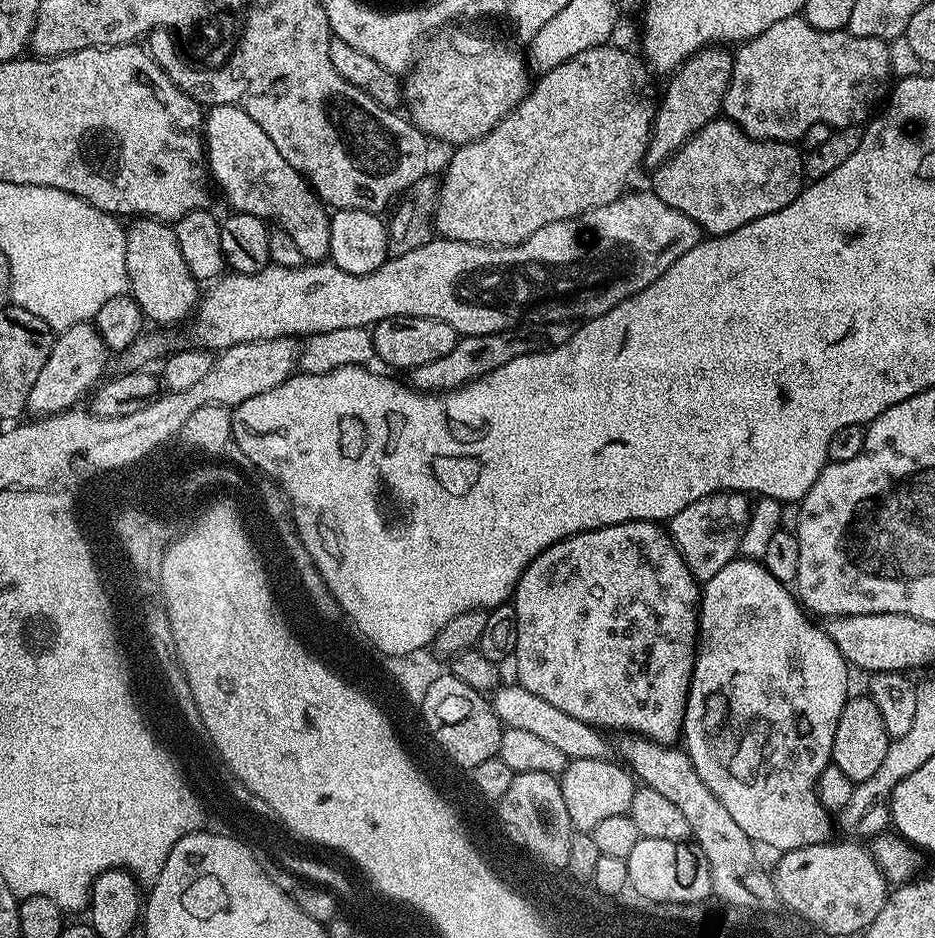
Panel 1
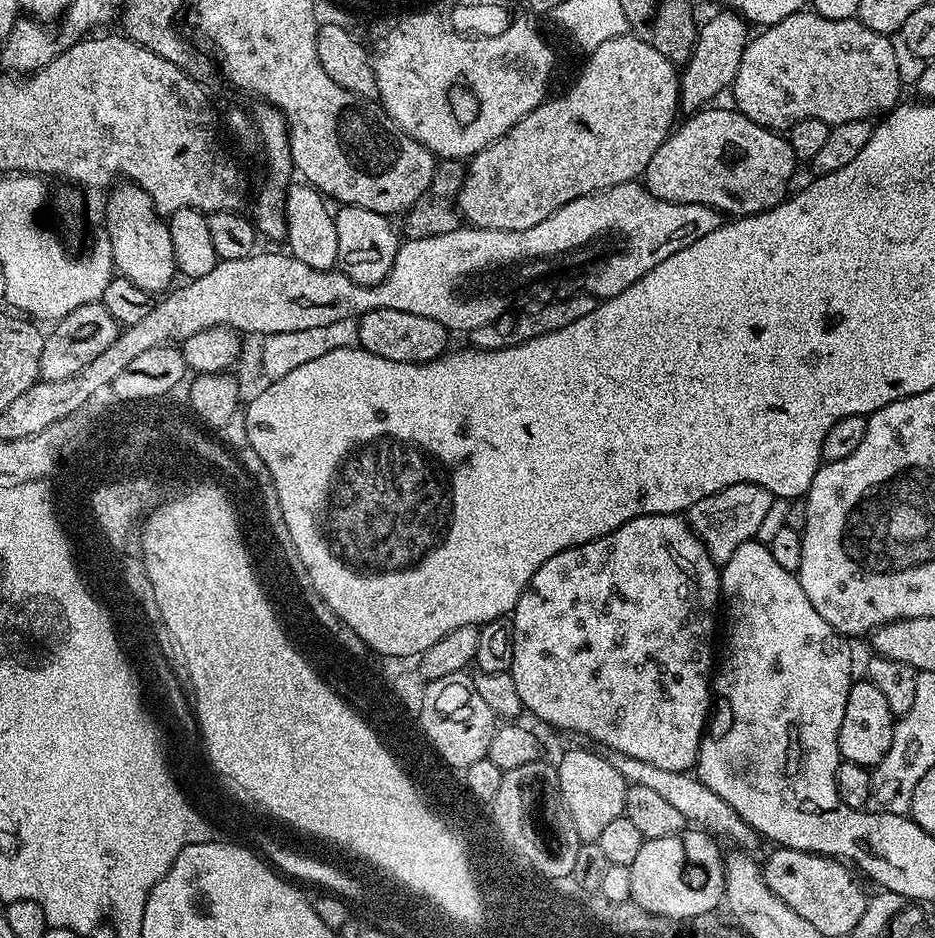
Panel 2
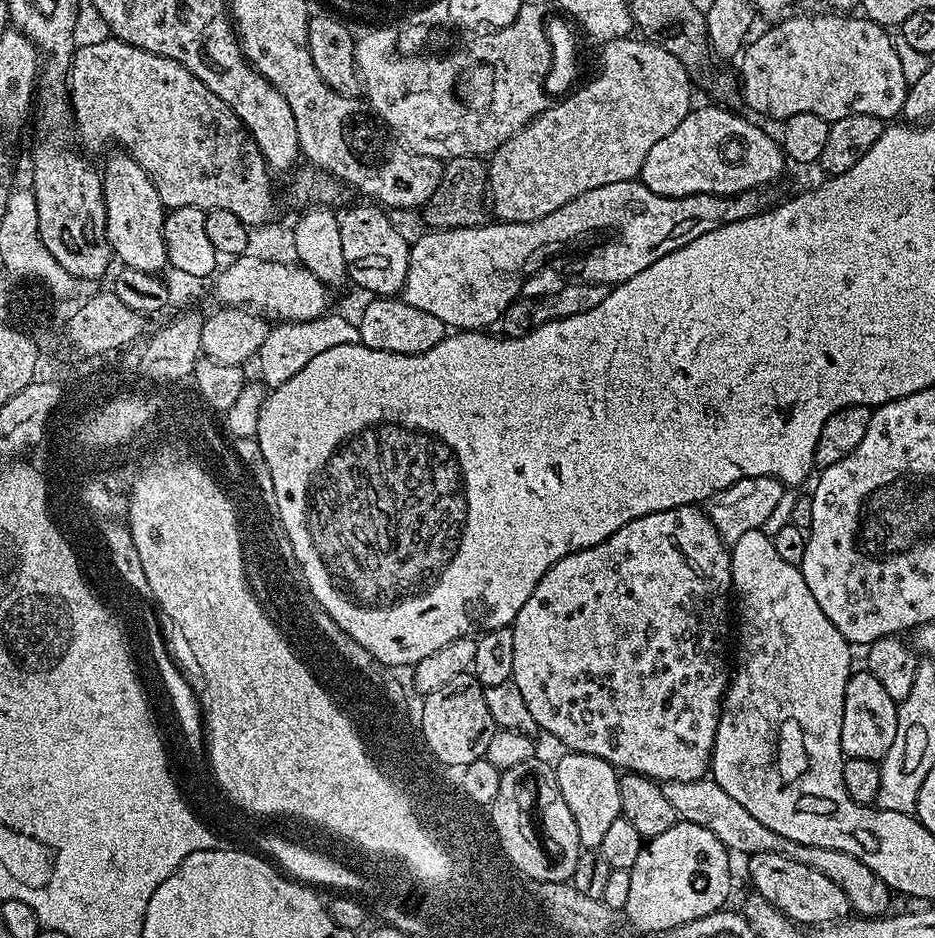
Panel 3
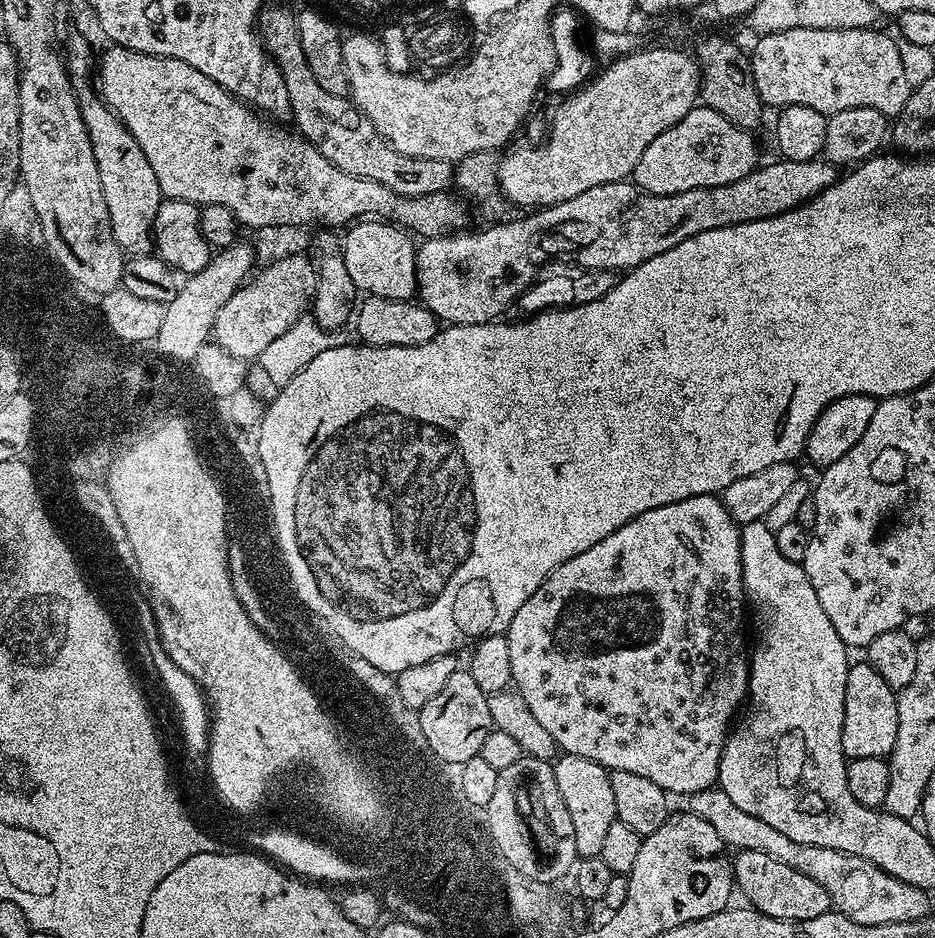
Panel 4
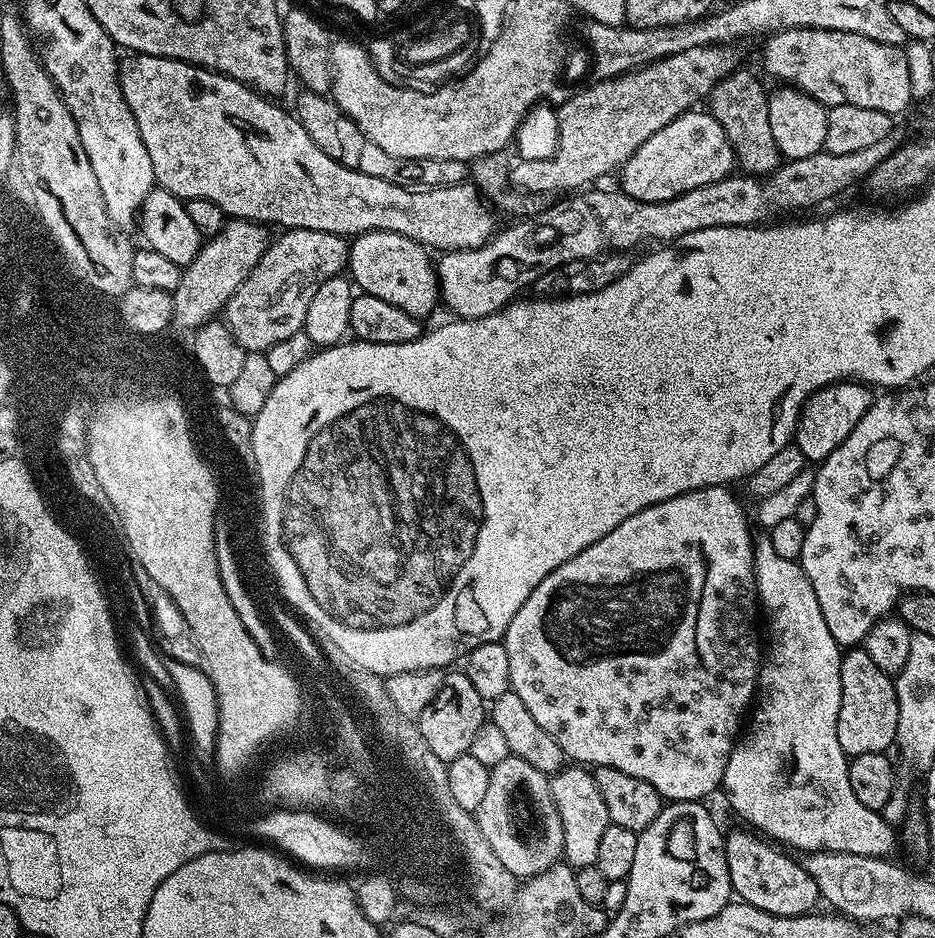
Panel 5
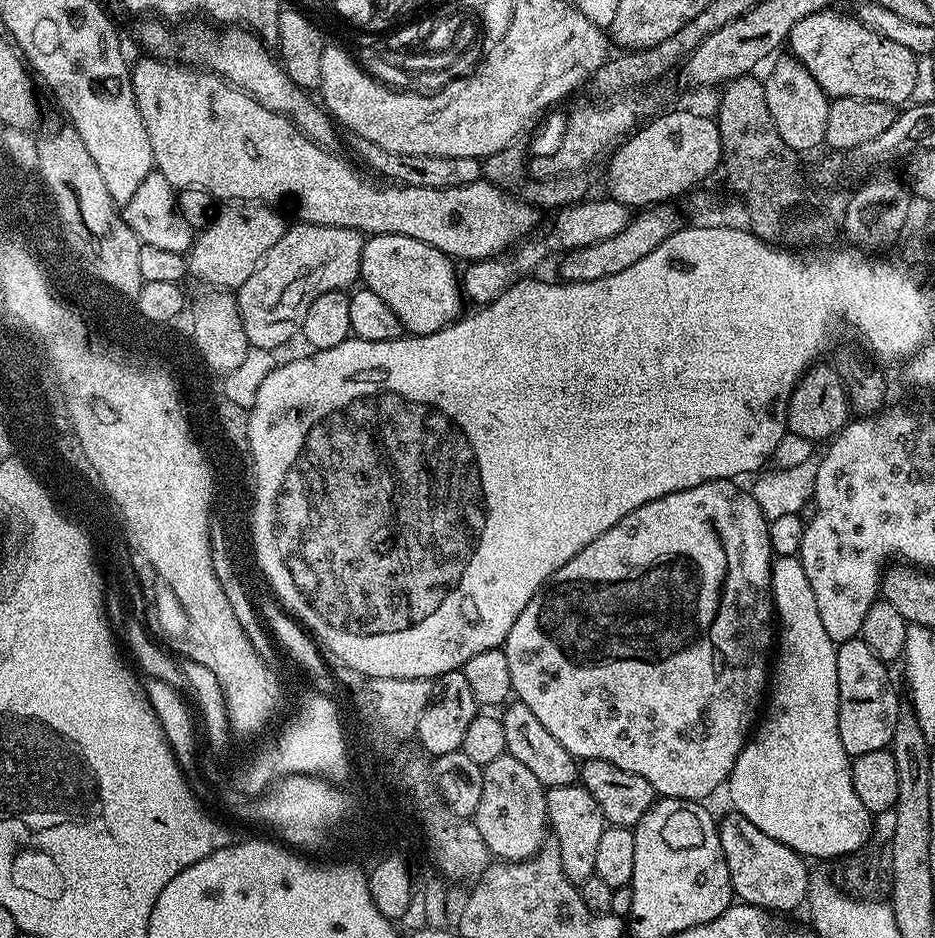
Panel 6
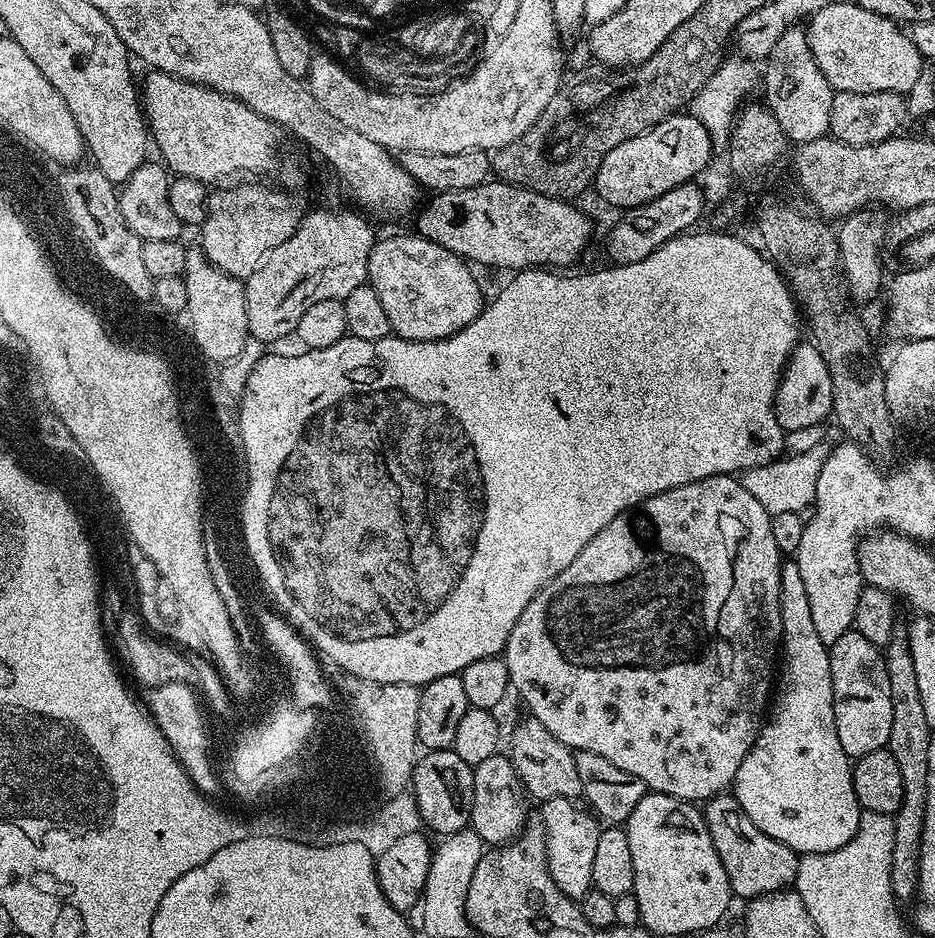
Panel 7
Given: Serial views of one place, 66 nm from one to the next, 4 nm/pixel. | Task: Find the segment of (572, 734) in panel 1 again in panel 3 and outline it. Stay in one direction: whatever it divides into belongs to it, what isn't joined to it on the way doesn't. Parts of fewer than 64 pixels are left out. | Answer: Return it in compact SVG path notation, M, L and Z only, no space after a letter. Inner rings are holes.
M705 778L694 782L663 782L660 789L662 794L666 794L670 806L674 806L679 819L706 826L706 830L710 830L710 834L714 834L718 842L728 847L729 853L741 852L741 857L747 858L763 852L777 852L786 858L794 858L794 862L802 862L802 866L810 866L810 870L826 874L826 878L830 878L830 882L834 882L834 886L838 886L842 894L846 894L849 909L857 917L875 918L889 911L888 903L894 899L893 893L870 870L870 866L858 862L858 858L850 854L842 854L842 850L826 850L826 846L806 846L790 838L782 838L782 834L774 834L774 830L770 830L770 826L763 822L758 822L758 818L754 818L754 814L750 814L746 806L741 806L735 798L730 798L730 794L726 794L726 790L722 790L716 780Z

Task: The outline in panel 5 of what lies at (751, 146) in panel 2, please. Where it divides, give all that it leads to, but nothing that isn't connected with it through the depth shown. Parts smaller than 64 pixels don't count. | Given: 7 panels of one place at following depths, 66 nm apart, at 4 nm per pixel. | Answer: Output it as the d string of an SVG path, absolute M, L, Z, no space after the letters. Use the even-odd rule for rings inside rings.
M693 110L674 118L674 122L670 122L670 126L662 126L662 130L650 134L650 138L646 138L646 142L642 142L642 146L638 146L638 150L634 150L634 154L630 154L624 167L619 169L619 187L630 198L657 204L666 202L670 198L678 198L690 190L698 190L698 186L706 186L724 180L727 176L733 175L736 167L736 155L730 146L730 138L726 138L726 130L722 130L722 126L718 126L718 122L713 118L711 112Z

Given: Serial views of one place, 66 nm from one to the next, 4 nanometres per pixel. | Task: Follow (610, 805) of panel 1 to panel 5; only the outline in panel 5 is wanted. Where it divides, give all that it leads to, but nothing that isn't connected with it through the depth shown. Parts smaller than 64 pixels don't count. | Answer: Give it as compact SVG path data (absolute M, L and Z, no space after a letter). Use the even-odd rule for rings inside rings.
M565 766L551 777L550 794L554 798L554 806L558 806L558 818L562 820L563 859L573 870L595 864L599 842L610 823L606 814L606 801L598 790L595 775L584 766Z

